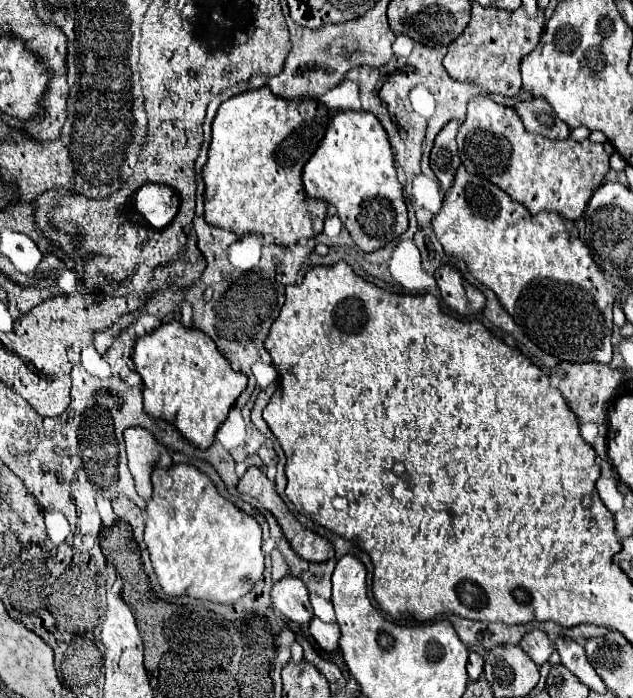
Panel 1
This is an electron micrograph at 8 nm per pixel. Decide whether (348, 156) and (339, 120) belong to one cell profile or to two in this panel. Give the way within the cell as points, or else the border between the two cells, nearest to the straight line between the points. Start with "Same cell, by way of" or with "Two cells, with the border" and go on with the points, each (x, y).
Same cell, by way of (340, 138)

